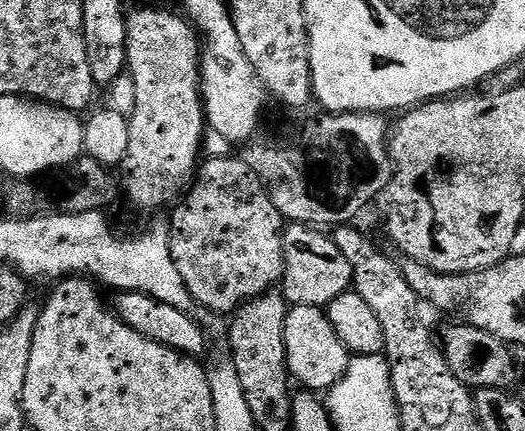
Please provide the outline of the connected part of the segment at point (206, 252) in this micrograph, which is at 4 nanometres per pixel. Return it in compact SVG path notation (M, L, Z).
M237 156L203 160L197 170L196 180L185 196L173 206L172 212L174 214L168 226L172 263L176 263L180 279L184 279L188 291L199 306L203 305L214 313L230 315L238 306L271 292L281 282L282 274L286 272L282 254L284 219L273 206L261 178Z

